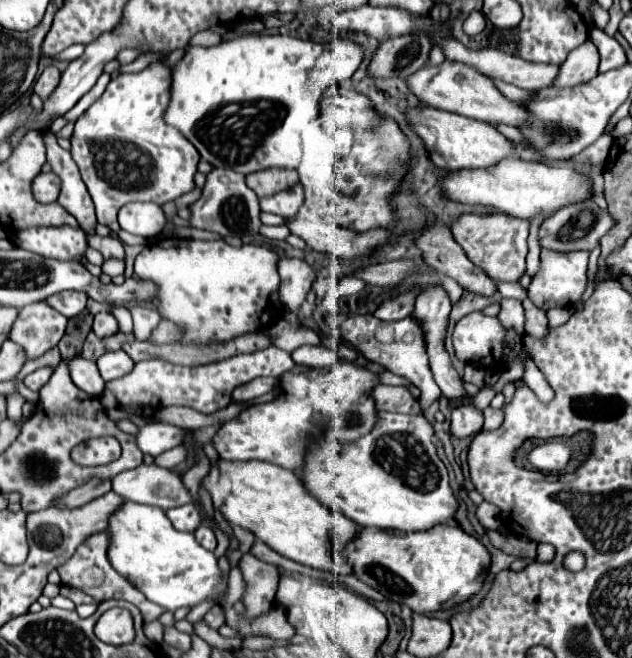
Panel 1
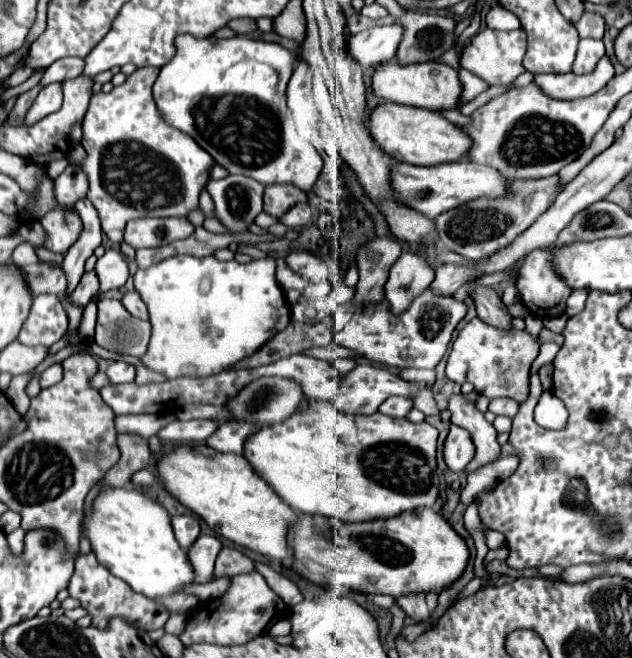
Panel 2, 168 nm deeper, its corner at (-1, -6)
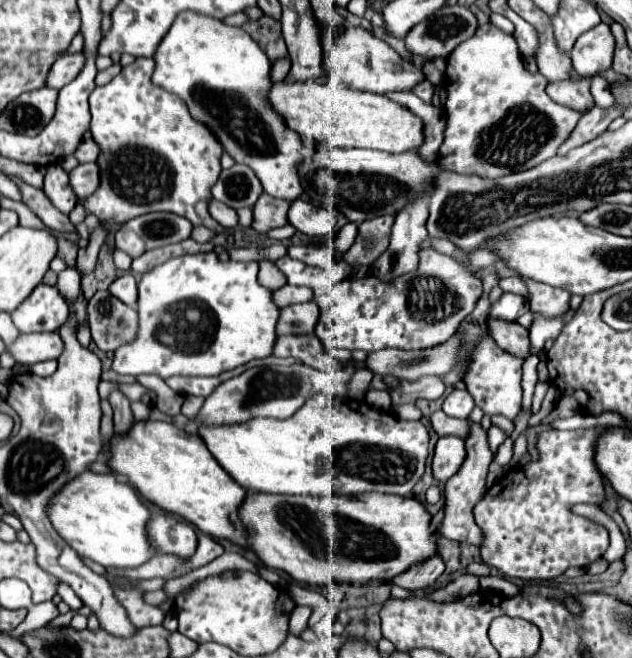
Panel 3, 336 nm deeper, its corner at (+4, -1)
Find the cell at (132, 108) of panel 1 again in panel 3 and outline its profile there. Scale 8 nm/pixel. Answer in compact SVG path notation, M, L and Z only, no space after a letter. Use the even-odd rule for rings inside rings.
M135 58L135 62L125 66L109 84L95 88L89 96L93 116L91 134L101 146L97 160L101 168L101 186L91 198L85 200L85 208L101 222L113 220L115 226L147 212L173 212L187 218L193 226L207 226L209 230L215 230L215 234L223 234L225 228L219 226L207 210L213 198L211 188L221 174L219 158L223 154L223 146L203 122L197 122L189 114L187 104L177 98L177 94L171 94L151 82L153 68L153 58Z

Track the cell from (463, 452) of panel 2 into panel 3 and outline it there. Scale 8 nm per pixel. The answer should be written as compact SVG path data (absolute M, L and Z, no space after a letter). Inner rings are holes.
M443 436L435 444L433 454L433 478L441 484L445 484L453 474L459 472L459 468L465 462L465 442L457 436Z

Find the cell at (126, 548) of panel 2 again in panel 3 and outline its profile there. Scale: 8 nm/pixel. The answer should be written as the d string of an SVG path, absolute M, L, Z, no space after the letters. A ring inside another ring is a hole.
M85 470L67 482L45 508L57 534L81 556L105 568L135 568L155 556L147 542L147 522L151 518L147 506L137 492L119 482L113 474L95 474Z

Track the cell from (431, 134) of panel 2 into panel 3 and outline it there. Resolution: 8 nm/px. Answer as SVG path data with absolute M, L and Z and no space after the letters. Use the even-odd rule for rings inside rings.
M315 80L309 82L275 82L267 92L269 106L283 118L283 122L297 132L301 138L317 140L331 148L371 148L381 152L409 152L417 150L423 144L423 122L411 110L391 102L381 94L367 94L359 90L351 90L349 86L339 84L337 88L329 88L327 84L319 84Z

